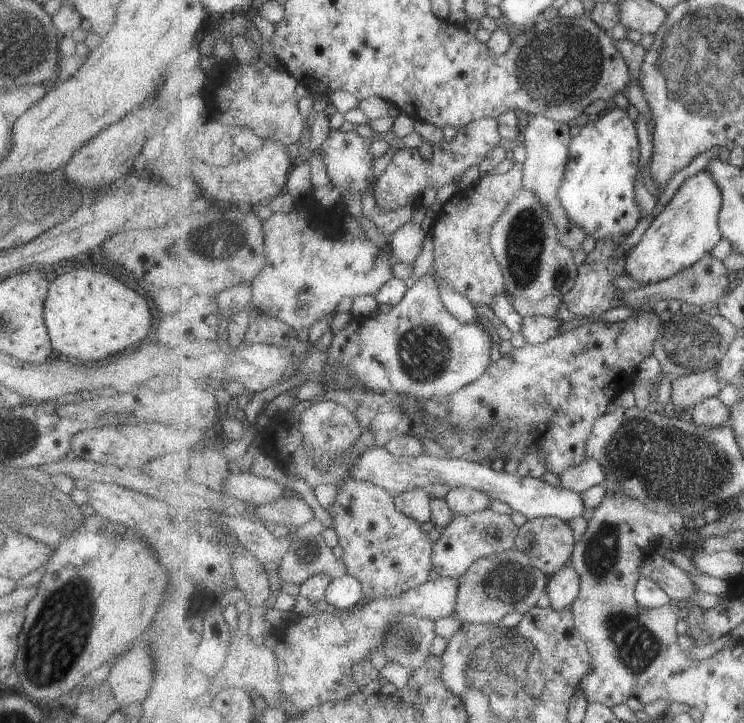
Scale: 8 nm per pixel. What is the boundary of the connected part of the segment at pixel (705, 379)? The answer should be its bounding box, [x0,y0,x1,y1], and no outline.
[671,368,727,410]

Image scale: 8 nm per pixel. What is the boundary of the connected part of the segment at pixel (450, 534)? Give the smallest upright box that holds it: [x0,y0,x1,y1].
[432,508,520,578]

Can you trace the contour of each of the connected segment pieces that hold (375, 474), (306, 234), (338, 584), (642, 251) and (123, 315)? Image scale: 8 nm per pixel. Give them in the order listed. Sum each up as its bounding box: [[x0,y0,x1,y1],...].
[[350,446,585,523],[251,204,397,330],[326,574,364,609],[626,170,724,284],[43,268,151,364]]

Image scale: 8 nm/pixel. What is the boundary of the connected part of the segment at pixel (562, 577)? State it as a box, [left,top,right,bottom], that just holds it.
[547,563,581,610]

